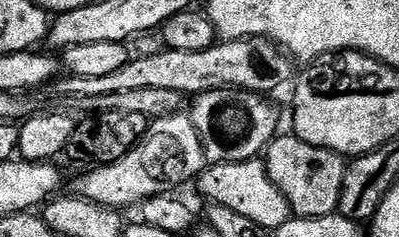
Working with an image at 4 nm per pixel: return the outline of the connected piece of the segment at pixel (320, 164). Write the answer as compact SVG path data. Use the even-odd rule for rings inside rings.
M294 132L280 133L272 138L265 151L265 165L269 178L285 196L296 218L320 218L336 213L341 200L341 188L345 184L347 162L344 155L305 144Z

